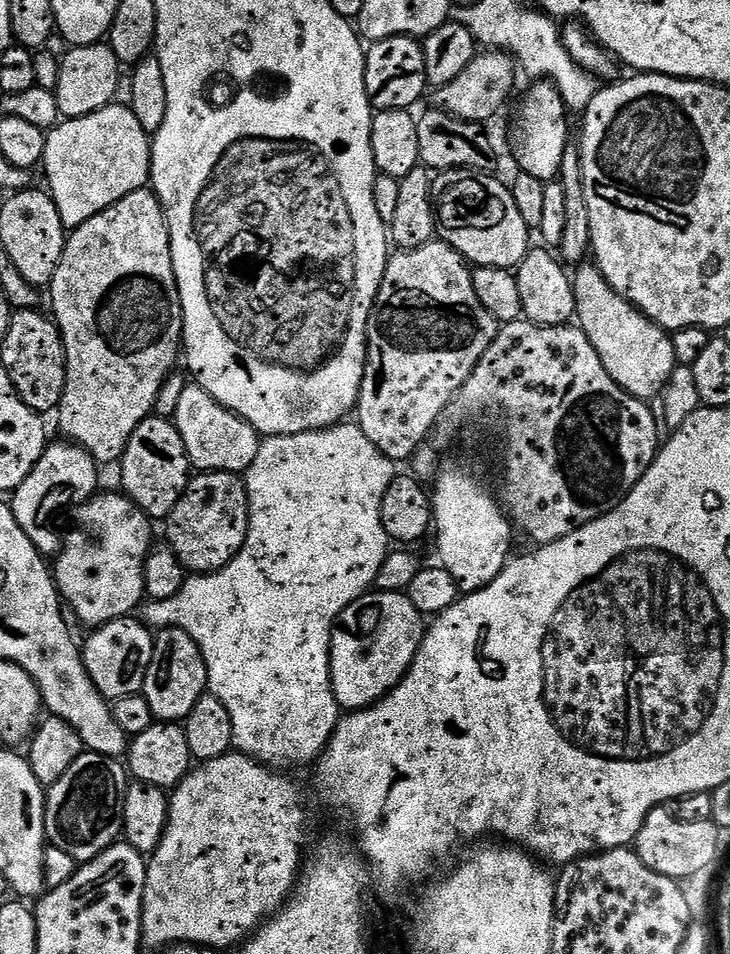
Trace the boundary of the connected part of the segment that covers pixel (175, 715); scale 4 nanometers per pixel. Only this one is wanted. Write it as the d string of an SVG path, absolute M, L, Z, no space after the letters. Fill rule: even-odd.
M162 628L155 633L156 645L150 662L150 670L146 670L146 682L144 683L143 696L150 706L153 717L160 722L183 722L188 719L190 710L194 710L194 702L202 698L208 692L208 671L206 662L200 653L200 647L181 628Z

